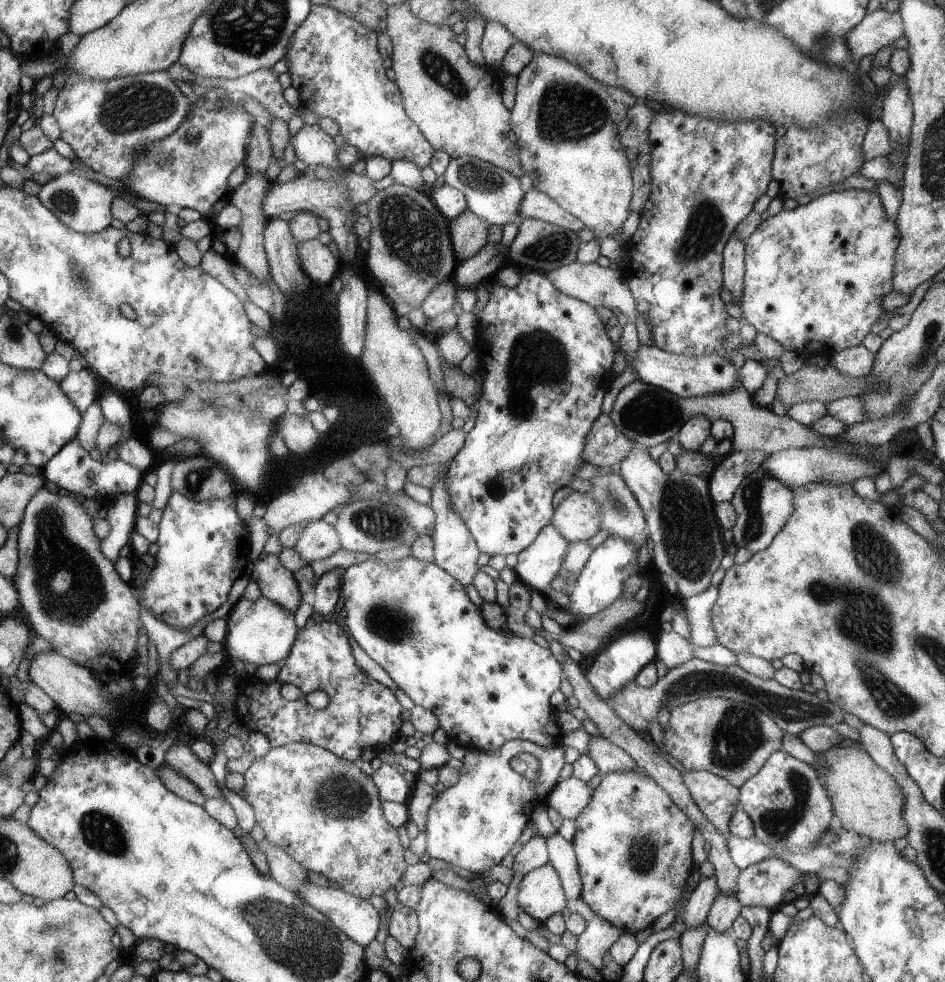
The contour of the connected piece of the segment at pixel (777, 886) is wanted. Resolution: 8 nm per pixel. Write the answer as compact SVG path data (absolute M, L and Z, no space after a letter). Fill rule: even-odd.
M768 858L744 868L736 882L737 900L743 907L765 907L779 911L788 890L804 883L806 875L780 858Z

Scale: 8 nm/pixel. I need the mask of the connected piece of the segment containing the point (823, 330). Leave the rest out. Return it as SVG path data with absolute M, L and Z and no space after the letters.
M844 190L844 192L830 192L814 198L806 206L798 205L794 210L781 211L776 216L765 216L758 229L750 234L745 241L745 299L742 300L742 313L744 322L754 326L758 333L763 333L781 344L786 351L796 353L810 350L810 354L824 355L832 358L838 352L859 345L872 330L872 326L880 322L884 316L882 300L893 291L892 280L894 279L894 266L896 263L896 251L900 244L900 231L897 224L886 215L880 195L870 190Z

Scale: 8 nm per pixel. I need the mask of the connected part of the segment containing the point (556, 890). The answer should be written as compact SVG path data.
M549 863L524 875L517 899L519 907L540 924L567 909L559 875Z

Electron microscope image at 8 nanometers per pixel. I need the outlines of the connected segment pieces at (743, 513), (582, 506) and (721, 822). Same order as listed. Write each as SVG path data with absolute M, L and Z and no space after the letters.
M762 467L752 472L738 486L730 502L737 510L737 523L731 529L734 536L732 542L737 548L746 548L752 554L766 550L772 544L794 510L792 487L770 478L770 474Z
M573 491L558 504L553 513L552 526L560 530L570 543L588 541L600 532L598 504L589 493Z
M686 770L682 773L682 780L700 812L722 835L729 834L741 790L724 777L708 771Z

